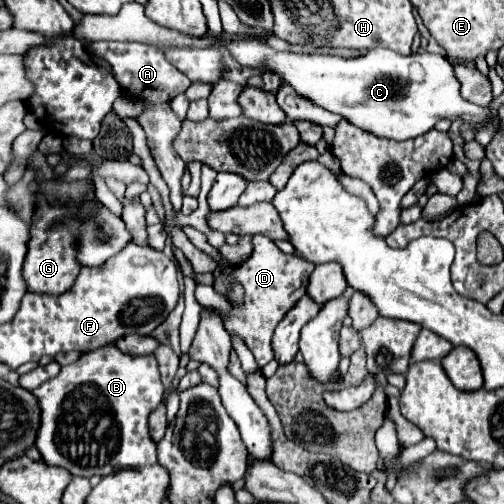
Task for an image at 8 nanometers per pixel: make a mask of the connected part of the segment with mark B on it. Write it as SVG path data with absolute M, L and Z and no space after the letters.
M108 344L62 366L56 378L40 384L32 394L42 408L36 446L48 464L66 468L74 476L90 478L94 474L106 476L122 468L152 466L158 462L156 444L148 428L148 416L162 402L164 394L154 354L130 356Z

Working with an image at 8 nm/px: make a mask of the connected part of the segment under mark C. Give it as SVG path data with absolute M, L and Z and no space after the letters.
M240 40L228 46L232 56L242 66L256 66L262 72L276 72L288 82L300 96L310 98L314 104L344 116L350 124L364 128L376 136L392 140L416 138L438 120L462 120L474 132L488 128L496 118L498 110L480 108L460 96L460 82L454 74L454 64L430 52L418 52L400 56L388 48L368 50L360 58L344 60L338 56L308 56L292 52L276 52L258 40Z

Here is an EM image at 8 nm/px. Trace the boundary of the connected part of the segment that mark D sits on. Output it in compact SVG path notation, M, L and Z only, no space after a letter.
M256 234L252 242L256 242L252 256L234 268L234 278L244 286L244 306L234 306L230 318L224 318L224 328L230 334L238 334L252 350L258 366L264 368L274 358L274 328L286 316L286 312L306 294L308 276L314 270L314 264L308 264L308 260L300 260L300 256L296 254L280 252L280 248L262 234Z

